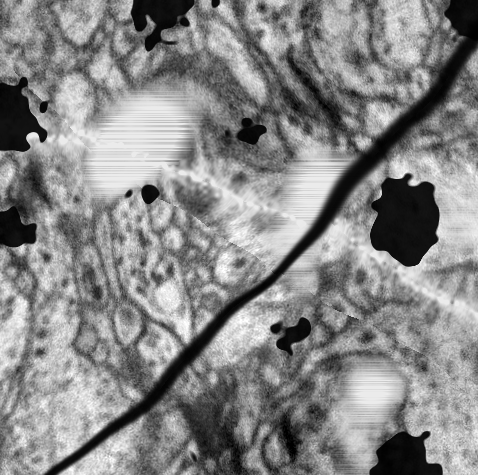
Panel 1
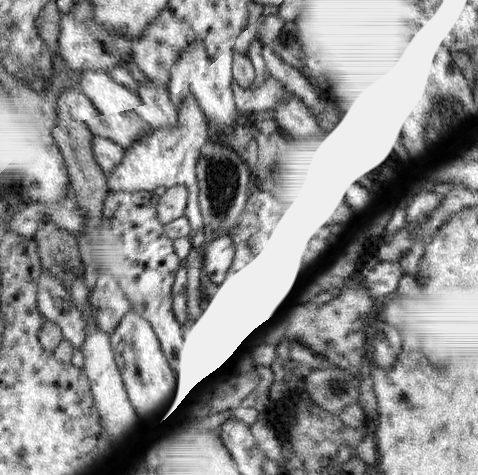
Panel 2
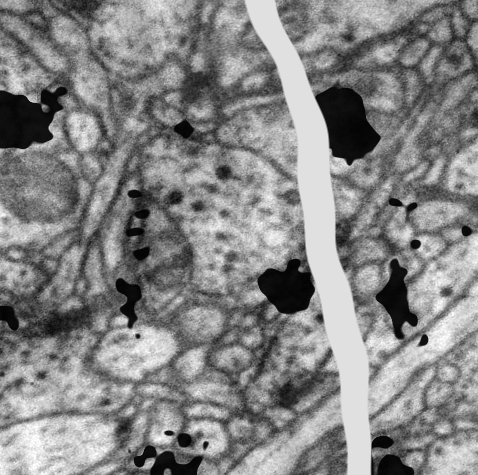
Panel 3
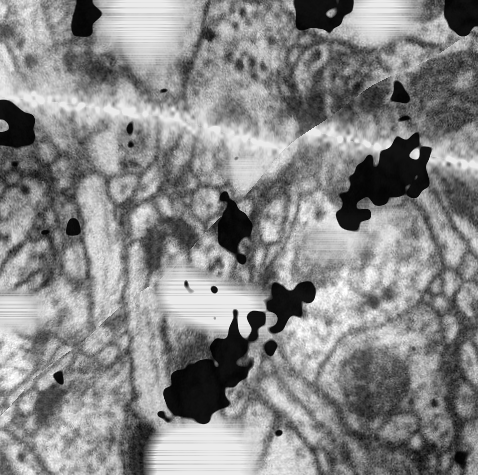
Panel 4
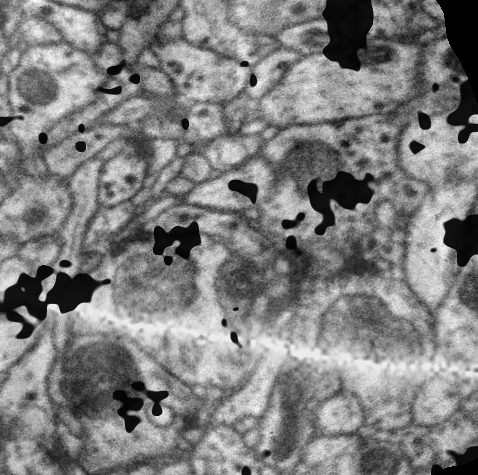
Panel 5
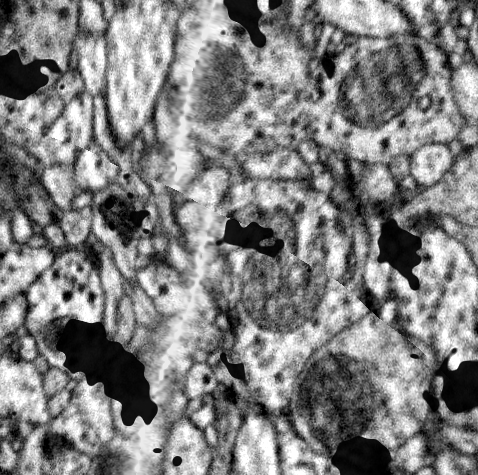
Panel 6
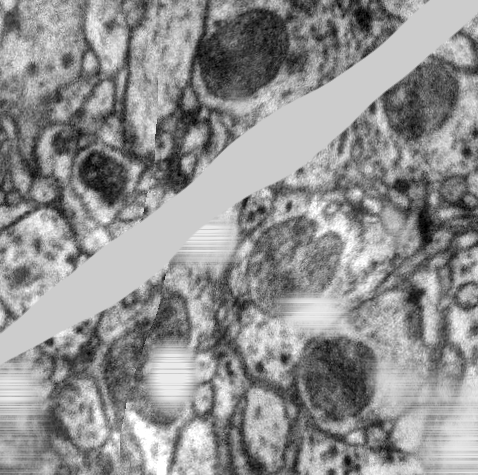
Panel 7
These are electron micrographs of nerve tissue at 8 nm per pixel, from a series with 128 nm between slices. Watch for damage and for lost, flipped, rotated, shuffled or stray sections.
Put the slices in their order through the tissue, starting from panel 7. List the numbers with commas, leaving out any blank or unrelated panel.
7, 6, 5, 4, 3, 2, 1

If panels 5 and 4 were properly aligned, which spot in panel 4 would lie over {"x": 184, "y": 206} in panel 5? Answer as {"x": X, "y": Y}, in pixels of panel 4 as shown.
{"x": 272, "y": 204}

